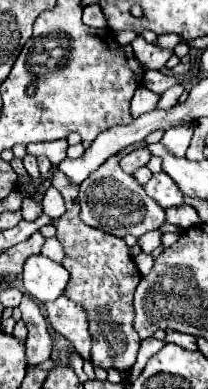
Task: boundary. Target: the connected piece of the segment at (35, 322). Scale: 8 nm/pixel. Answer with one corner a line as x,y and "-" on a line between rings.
24,295
20,303
20,311
22,311
22,321
28,327
28,339
26,339
28,365
36,365
50,359
52,337
48,333
48,325
40,307
34,303
34,299

